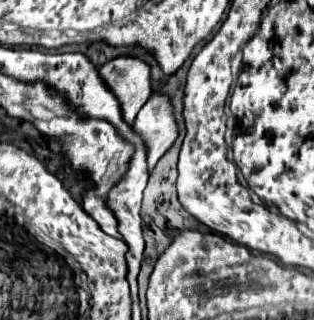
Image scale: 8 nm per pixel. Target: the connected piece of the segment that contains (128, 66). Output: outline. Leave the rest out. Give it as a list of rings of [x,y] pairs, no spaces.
[[[119,56],[101,66],[101,76],[121,100],[127,124],[133,124],[139,108],[151,96],[151,66],[135,56]]]

